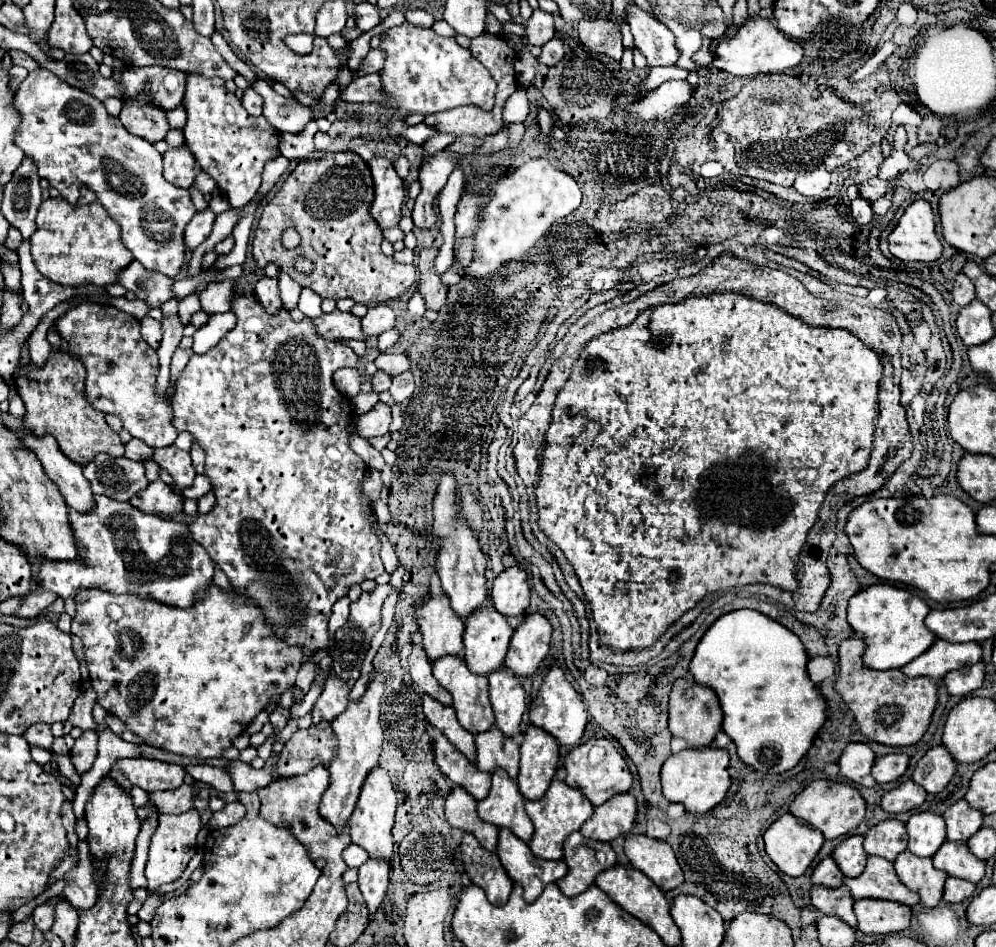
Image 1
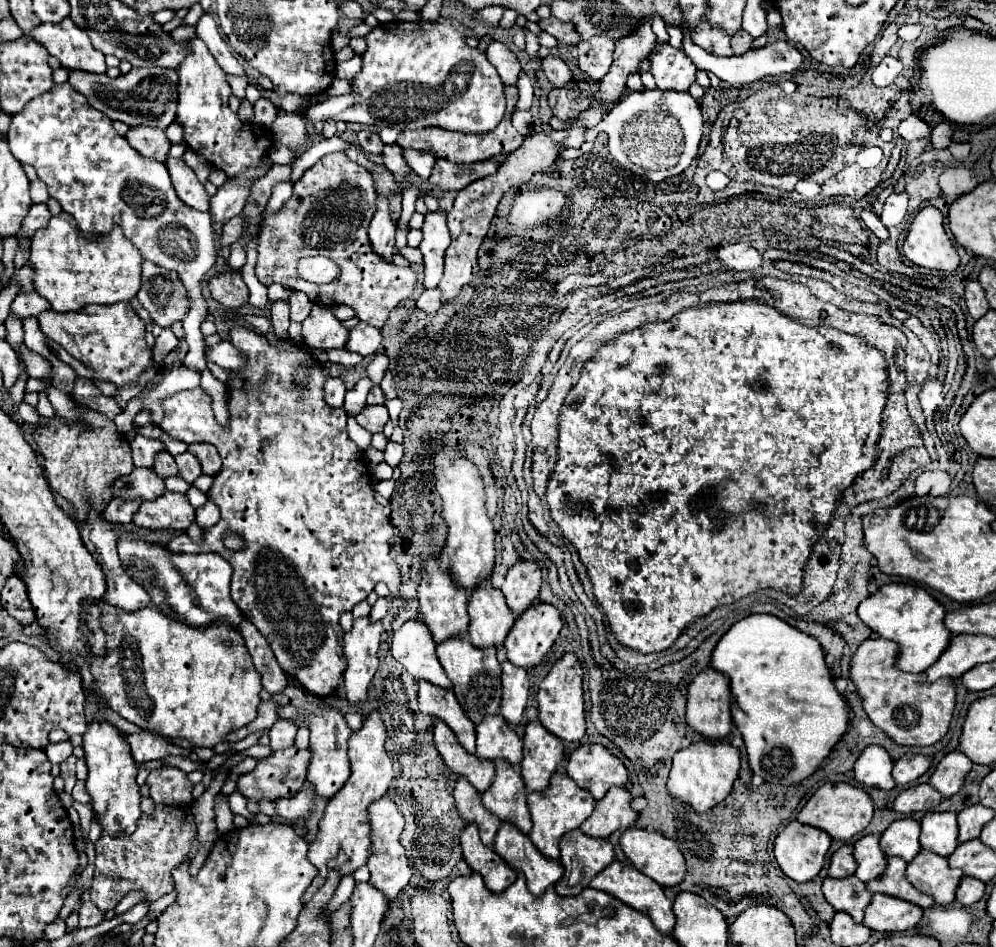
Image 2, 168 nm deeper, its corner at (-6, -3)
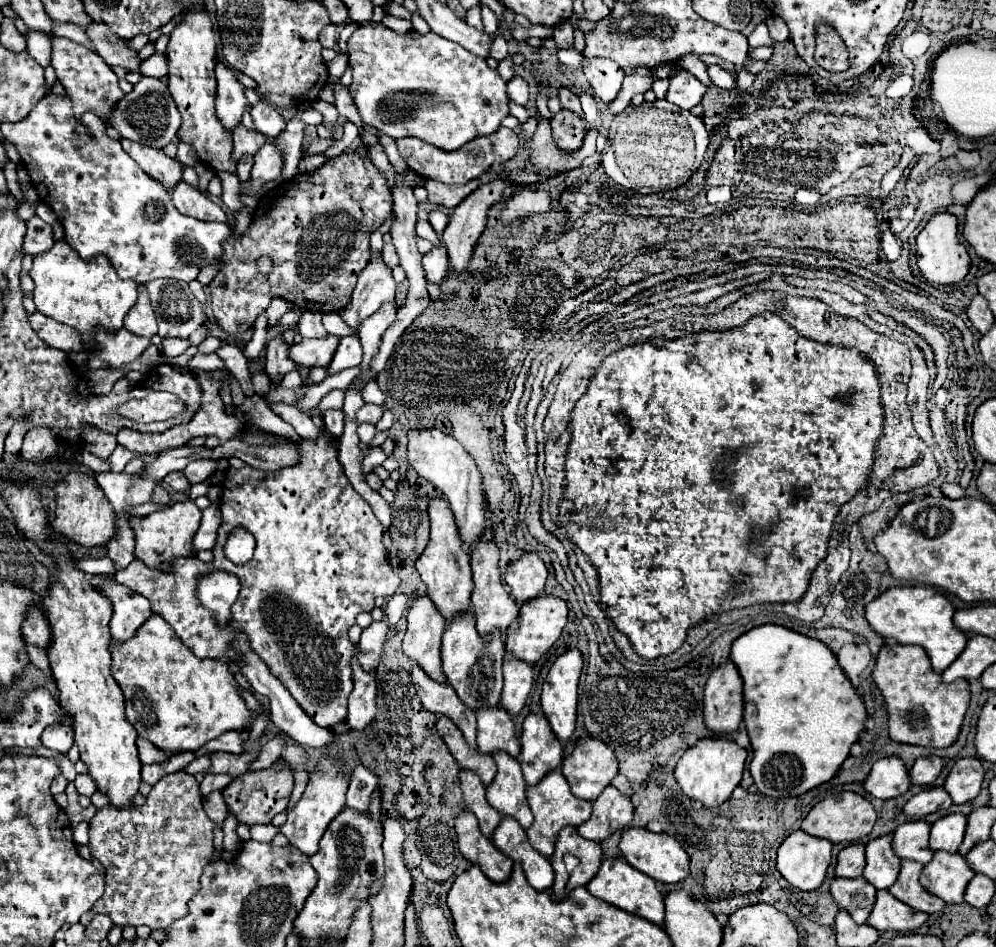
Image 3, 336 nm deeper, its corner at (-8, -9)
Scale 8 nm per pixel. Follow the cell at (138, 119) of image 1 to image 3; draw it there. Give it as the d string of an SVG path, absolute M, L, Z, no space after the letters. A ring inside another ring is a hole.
M121 138L121 146L141 166L141 170L159 184L163 184L163 188L171 190L177 182L181 182L183 166L177 160L165 156L161 150L129 142L127 138Z

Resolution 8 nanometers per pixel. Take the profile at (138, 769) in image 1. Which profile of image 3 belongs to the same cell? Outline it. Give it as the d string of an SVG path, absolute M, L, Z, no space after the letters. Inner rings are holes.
M187 772L167 774L149 792L143 806L116 808L103 806L89 820L89 850L105 868L105 892L91 908L93 914L107 914L117 926L167 928L173 920L187 914L187 902L199 890L199 876L213 856L213 822L203 810L197 780Z

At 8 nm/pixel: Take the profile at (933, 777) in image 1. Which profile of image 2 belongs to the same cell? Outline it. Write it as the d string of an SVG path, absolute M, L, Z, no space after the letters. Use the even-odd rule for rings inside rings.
M953 750L941 758L941 762L935 766L935 772L929 778L929 784L939 790L945 798L959 792L963 786L965 776L969 774L973 762L959 750Z

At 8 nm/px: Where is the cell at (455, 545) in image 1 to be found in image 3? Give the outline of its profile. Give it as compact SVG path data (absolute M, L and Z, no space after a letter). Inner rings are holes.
M417 428L407 432L409 444L407 444L407 458L413 470L437 486L441 494L445 494L447 502L451 504L451 510L455 514L455 522L461 534L461 540L465 548L471 552L473 540L477 542L479 536L483 536L483 530L487 528L485 518L485 492L483 492L483 478L475 464L475 460L469 456L469 452L449 434L443 434L437 428Z

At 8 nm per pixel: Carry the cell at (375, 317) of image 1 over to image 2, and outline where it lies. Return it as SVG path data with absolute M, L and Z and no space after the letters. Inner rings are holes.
M359 322L351 330L345 348L351 350L351 352L359 352L363 356L371 356L371 354L377 352L381 340L383 340L383 336L381 336L381 330L379 328L369 326L367 322Z

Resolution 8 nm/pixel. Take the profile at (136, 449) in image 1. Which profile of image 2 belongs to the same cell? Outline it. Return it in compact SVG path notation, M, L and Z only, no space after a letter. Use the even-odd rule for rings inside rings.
M163 450L161 454L157 454L155 464L153 464L153 472L157 476L161 476L161 478L167 478L167 476L175 476L177 474L177 464L175 464L173 456L167 450Z

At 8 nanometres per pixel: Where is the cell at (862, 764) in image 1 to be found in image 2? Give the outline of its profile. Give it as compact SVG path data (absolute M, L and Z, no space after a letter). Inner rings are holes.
M867 746L855 762L855 780L881 790L891 790L895 786L891 778L893 760L881 746Z

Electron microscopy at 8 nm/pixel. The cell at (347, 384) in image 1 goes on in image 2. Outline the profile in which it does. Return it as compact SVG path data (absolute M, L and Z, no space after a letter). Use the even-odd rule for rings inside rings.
M329 378L325 384L325 402L329 402L329 406L341 408L343 406L343 398L345 398L345 382L341 378Z

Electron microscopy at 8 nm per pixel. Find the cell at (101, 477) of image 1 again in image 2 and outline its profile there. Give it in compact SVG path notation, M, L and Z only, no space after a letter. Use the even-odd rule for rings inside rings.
M133 468L131 474L127 474L125 478L117 478L117 482L113 482L113 490L117 490L115 498L153 500L161 496L165 484L163 478L157 478L157 474L153 474L153 470Z

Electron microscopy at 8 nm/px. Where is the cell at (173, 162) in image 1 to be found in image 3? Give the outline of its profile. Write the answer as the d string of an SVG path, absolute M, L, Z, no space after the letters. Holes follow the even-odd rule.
M179 182L173 188L171 200L181 214L187 214L191 218L227 222L227 214L223 212L223 208L219 204L215 204L209 196L201 194L199 190L195 190L193 186L189 186L185 182Z

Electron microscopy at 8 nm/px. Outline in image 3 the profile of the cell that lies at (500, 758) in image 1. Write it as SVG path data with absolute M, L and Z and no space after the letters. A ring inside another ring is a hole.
M491 706L477 710L477 748L479 752L503 750L511 756L517 756L521 744L515 736L515 726L511 716L501 706Z

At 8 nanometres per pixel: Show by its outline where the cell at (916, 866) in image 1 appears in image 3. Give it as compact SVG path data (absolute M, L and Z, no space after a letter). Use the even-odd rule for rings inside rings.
M935 852L933 860L921 872L921 884L947 904L957 904L963 902L965 888L973 876L973 868L959 852Z

